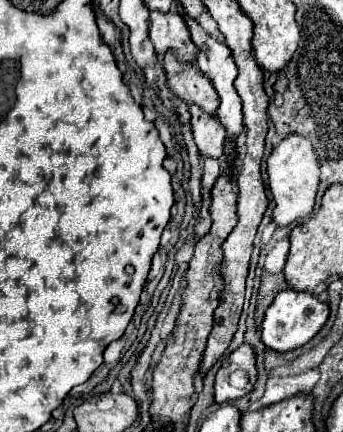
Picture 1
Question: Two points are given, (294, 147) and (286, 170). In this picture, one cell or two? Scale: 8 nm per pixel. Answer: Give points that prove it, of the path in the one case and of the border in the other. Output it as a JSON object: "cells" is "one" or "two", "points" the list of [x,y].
{"cells":"one","points":[[288,168]]}

